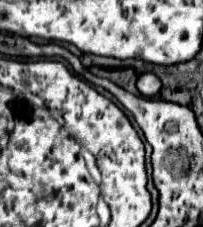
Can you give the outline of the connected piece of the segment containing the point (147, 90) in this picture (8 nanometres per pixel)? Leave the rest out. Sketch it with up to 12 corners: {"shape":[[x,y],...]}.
{"shape":[[156,74],[138,76],[136,88],[142,96],[154,96],[160,90]]}

